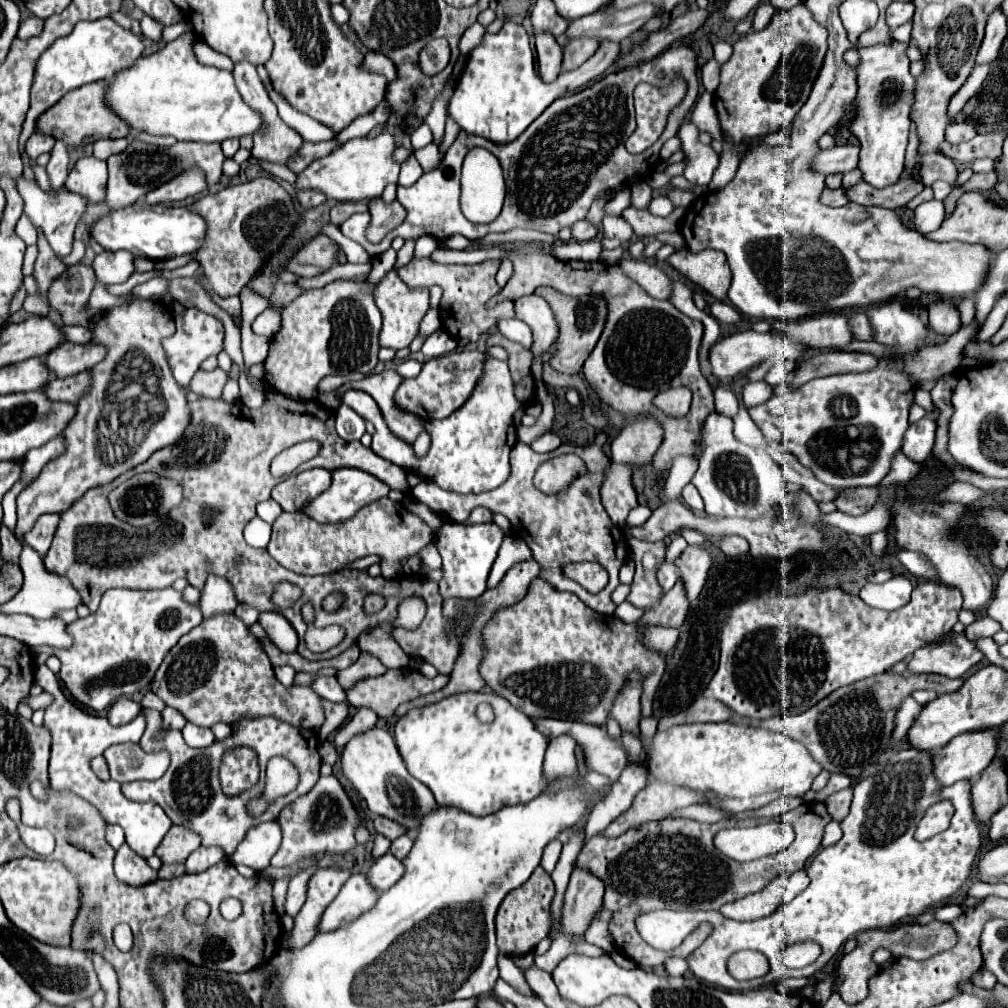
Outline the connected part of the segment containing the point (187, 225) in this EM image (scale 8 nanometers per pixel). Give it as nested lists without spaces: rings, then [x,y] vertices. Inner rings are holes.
[[[144,201],[134,203],[118,211],[110,211],[88,227],[90,237],[102,245],[106,251],[130,251],[136,257],[146,257],[154,261],[170,259],[176,255],[194,253],[204,239],[204,219],[200,219],[188,207],[168,207],[168,205],[148,205]]]

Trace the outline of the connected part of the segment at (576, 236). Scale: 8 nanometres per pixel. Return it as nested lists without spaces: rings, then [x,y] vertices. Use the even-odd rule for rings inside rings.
[[[578,221],[572,225],[572,239],[574,241],[590,241],[598,235],[598,229],[588,221]]]

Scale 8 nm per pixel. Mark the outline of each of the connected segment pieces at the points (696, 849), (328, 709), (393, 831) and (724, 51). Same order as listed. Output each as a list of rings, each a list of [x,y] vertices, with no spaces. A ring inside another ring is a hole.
[[[812,801],[784,813],[782,819],[794,827],[794,843],[776,855],[768,855],[750,863],[738,863],[720,855],[712,843],[714,833],[732,827],[734,821],[710,825],[678,817],[634,827],[616,839],[600,839],[600,835],[590,837],[576,859],[576,867],[586,869],[604,881],[606,893],[602,907],[612,911],[608,931],[614,939],[616,951],[630,957],[642,969],[660,967],[670,953],[650,947],[644,943],[644,939],[640,939],[640,935],[636,935],[636,915],[656,909],[720,909],[724,903],[732,903],[740,897],[746,897],[748,893],[764,889],[764,883],[770,883],[776,875],[790,875],[802,869],[808,857],[818,851],[824,827],[832,821],[832,817],[828,815],[824,803]]]
[[[322,699],[322,707],[324,707],[324,725],[320,729],[320,737],[326,739],[334,729],[338,729],[346,717],[348,717],[348,705],[346,703],[332,703],[328,699]]]
[[[376,817],[376,819],[374,819],[374,829],[376,829],[380,835],[388,837],[390,841],[396,839],[396,837],[400,837],[400,835],[404,835],[404,833],[408,833],[408,829],[406,829],[404,825],[400,825],[400,823],[396,823],[396,821],[388,819],[388,817]]]
[[[718,41],[718,43],[714,45],[714,59],[716,59],[720,65],[724,65],[724,61],[728,61],[730,55],[732,55],[732,45],[730,45],[730,43]]]

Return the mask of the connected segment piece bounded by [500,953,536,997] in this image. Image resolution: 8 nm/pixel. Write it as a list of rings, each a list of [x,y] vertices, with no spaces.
[[[500,953],[500,977],[506,981],[506,983],[510,983],[518,993],[522,993],[522,995],[528,995],[528,997],[534,997],[536,993],[528,987],[528,983],[526,983],[526,979],[522,977],[522,973],[520,973],[520,969],[514,965],[514,961],[508,957],[508,955],[504,955],[504,953]]]

